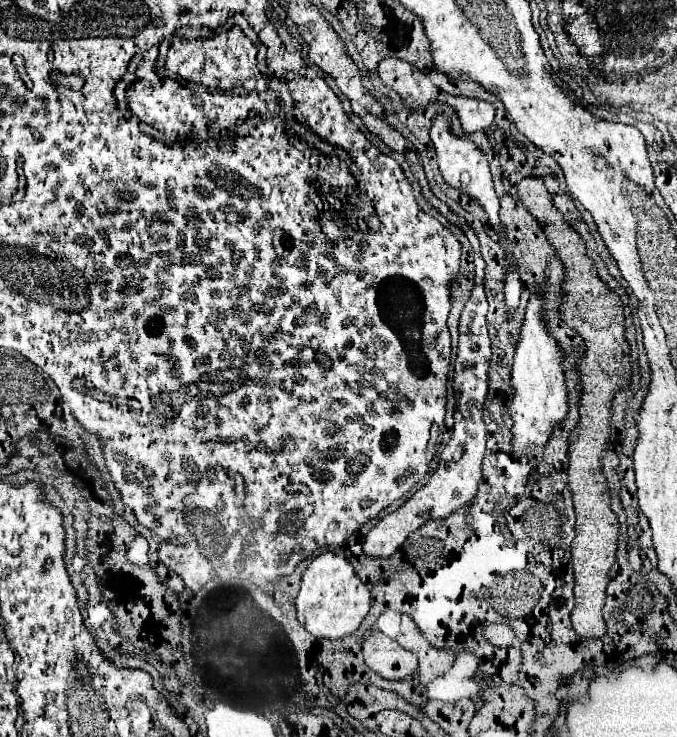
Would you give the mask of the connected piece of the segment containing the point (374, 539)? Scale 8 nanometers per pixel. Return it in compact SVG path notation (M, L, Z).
M461 218L463 222L463 232L465 236L469 238L469 244L473 248L473 256L475 256L475 288L471 290L471 296L469 300L465 302L465 308L461 312L461 320L459 320L459 348L457 348L457 360L455 360L455 376L453 376L453 390L455 390L455 398L457 398L457 404L455 404L455 426L453 426L453 436L451 440L447 442L447 446L443 448L441 456L439 456L439 464L435 468L435 472L431 474L431 480L421 486L405 504L401 504L395 512L387 514L385 518L381 518L365 536L365 544L363 544L363 550L367 556L381 556L381 558L389 558L407 538L409 532L417 530L423 522L427 522L429 518L447 518L447 514L451 514L453 510L457 510L459 506L471 502L471 496L475 496L475 490L477 490L477 484L481 480L481 460L483 460L483 454L485 454L485 436L487 436L487 430L485 430L485 422L483 422L483 404L487 400L487 370L489 370L489 356L491 356L491 342L489 342L489 336L487 336L487 324L485 324L485 314L487 314L487 300L485 300L485 292L483 292L483 274L485 274L485 262L481 258L481 252L479 252L479 240L475 236L475 232L465 224L465 220Z

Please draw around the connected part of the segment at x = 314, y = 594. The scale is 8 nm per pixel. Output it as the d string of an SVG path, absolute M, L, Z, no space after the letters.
M333 552L319 554L301 576L301 590L295 600L299 624L315 638L343 638L353 634L371 608L369 590L355 574L353 566Z

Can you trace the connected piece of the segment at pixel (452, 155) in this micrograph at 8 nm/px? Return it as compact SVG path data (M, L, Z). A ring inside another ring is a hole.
M437 114L433 128L431 128L431 140L435 144L435 154L437 154L437 162L439 162L439 172L443 176L443 180L455 188L461 194L471 196L473 200L479 202L479 206L487 212L489 216L489 224L491 228L503 236L503 224L499 220L499 198L493 190L493 180L491 180L491 172L489 172L489 162L485 158L485 154L471 142L471 140L463 140L457 138L449 132L449 120L445 114Z

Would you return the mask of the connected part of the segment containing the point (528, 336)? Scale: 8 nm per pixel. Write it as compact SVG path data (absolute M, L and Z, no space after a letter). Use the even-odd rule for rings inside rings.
M535 294L529 300L525 310L525 322L519 330L519 344L515 350L513 362L513 390L515 398L509 404L509 412L513 418L513 446L515 454L521 456L529 446L545 446L549 434L553 432L553 424L561 422L569 410L567 406L567 390L565 390L565 374L563 374L563 352L555 344L555 340L547 334L545 322L541 320L543 298Z

